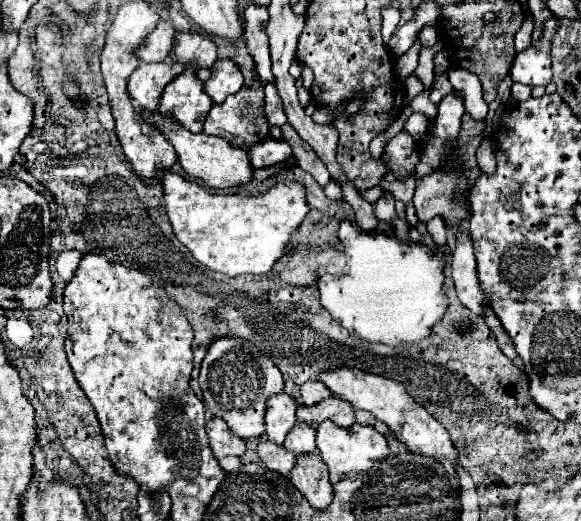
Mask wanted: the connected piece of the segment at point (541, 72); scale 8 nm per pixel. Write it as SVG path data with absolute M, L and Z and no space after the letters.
M552 17L544 25L544 39L534 47L526 49L524 53L516 55L516 61L510 69L512 81L520 81L526 85L546 85L552 81L552 71L550 71L550 57L548 57L548 45L550 37L556 29L556 19Z

